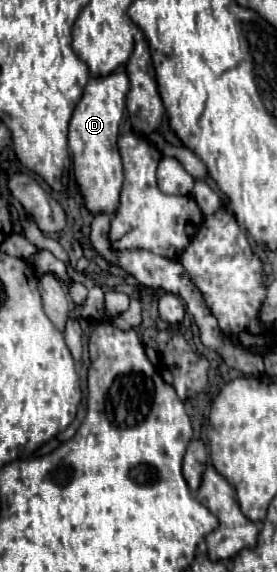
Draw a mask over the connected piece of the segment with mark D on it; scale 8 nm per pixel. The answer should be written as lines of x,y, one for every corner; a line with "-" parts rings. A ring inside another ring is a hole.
125,67
115,69
109,75
93,75
77,103
71,123
69,123
69,151
73,157
75,179
79,183
81,195
87,201
91,213
113,213
119,205
119,191
123,183
123,167
117,149
119,125
125,111
125,99
129,93
129,77

